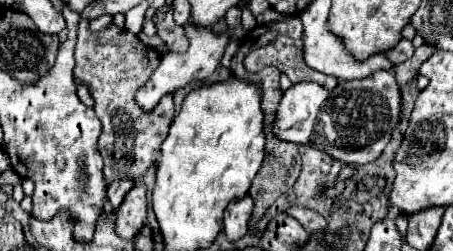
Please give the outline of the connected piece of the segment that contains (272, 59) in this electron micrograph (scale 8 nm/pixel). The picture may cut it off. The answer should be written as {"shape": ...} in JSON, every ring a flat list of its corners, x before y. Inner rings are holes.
{"shape":[[286,35,280,36,267,46,251,51,245,57,244,65,250,73,256,73,265,66,275,66,290,78,292,84,316,82,326,90,336,86,336,78,314,72,304,64,302,38,294,40]]}

